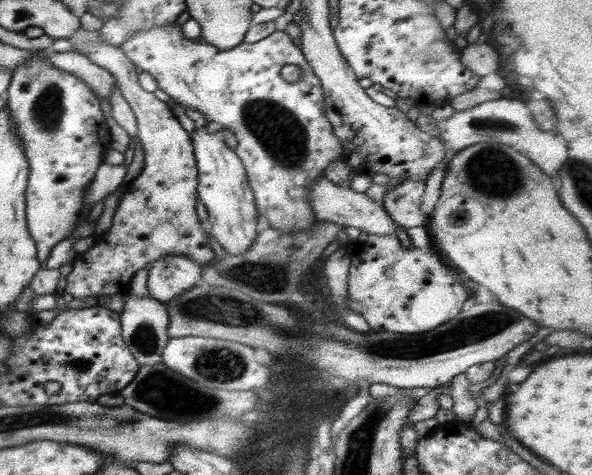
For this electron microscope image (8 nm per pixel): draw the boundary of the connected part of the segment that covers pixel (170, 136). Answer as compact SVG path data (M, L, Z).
M80 27L68 39L74 51L109 70L115 78L118 90L136 115L144 166L142 172L126 186L111 227L97 238L92 248L76 254L72 271L67 275L65 296L88 298L125 293L136 272L167 254L187 256L201 266L212 263L217 257L210 248L206 224L200 222L196 212L199 200L196 192L198 169L191 136L180 125L167 103L139 85L137 66L130 62L120 47L101 40L99 30L87 31Z

